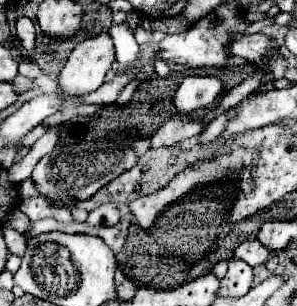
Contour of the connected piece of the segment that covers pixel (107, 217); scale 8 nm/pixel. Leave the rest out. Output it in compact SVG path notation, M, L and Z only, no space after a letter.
M103 204L99 208L95 208L93 212L89 212L87 216L87 224L91 226L115 226L119 222L119 212L115 208L115 204Z

